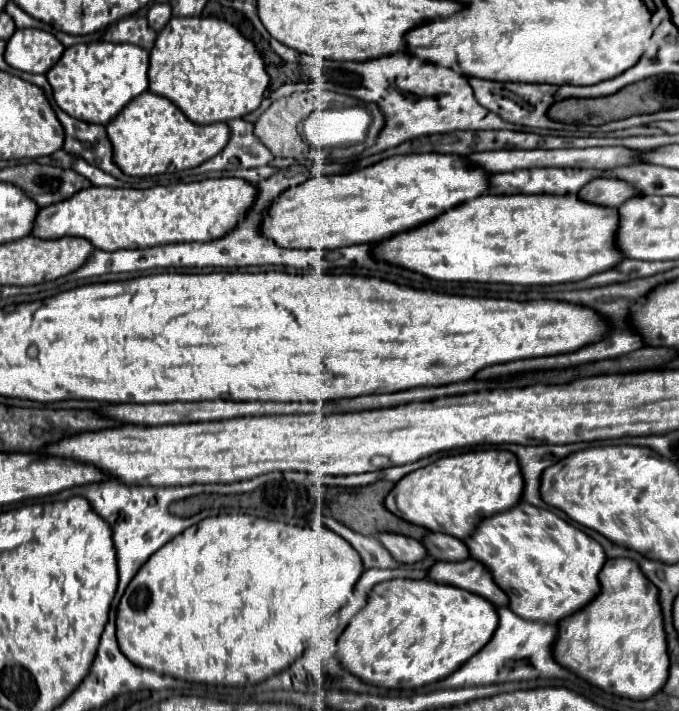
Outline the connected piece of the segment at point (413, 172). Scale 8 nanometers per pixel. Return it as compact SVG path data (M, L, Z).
M408 154L392 156L374 166L332 176L314 176L284 190L264 212L260 232L282 248L334 250L352 244L372 244L416 228L446 210L484 196L488 174L466 166L464 156Z

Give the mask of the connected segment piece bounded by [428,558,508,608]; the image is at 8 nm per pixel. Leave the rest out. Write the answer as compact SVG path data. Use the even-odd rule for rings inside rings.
M466 558L460 562L436 562L428 570L428 578L440 584L450 584L480 594L482 598L488 598L488 602L492 602L496 608L508 604L504 592L494 584L490 570L474 558Z

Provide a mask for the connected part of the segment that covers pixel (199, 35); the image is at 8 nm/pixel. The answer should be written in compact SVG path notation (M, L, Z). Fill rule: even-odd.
M214 16L170 18L150 50L148 90L168 98L194 124L242 118L256 110L270 78L254 44L238 28Z

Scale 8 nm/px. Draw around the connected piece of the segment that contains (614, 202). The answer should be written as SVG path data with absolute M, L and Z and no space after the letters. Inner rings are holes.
M598 178L598 180L592 180L590 184L586 184L578 194L580 194L580 200L584 200L584 202L618 208L622 202L626 202L628 198L634 196L634 190L626 182Z

